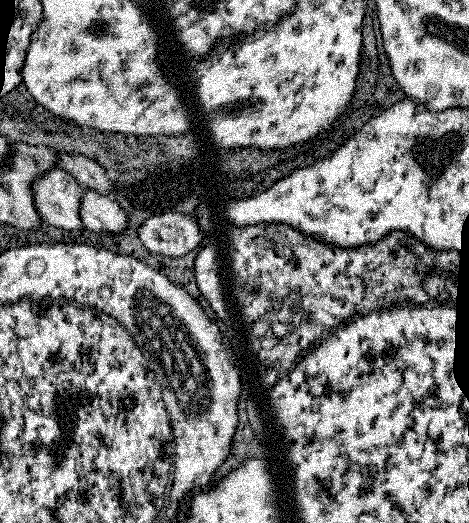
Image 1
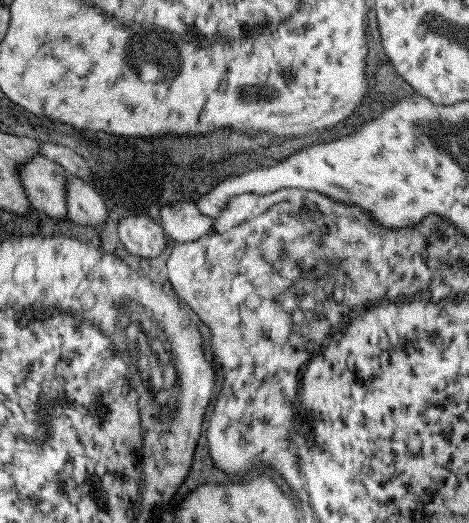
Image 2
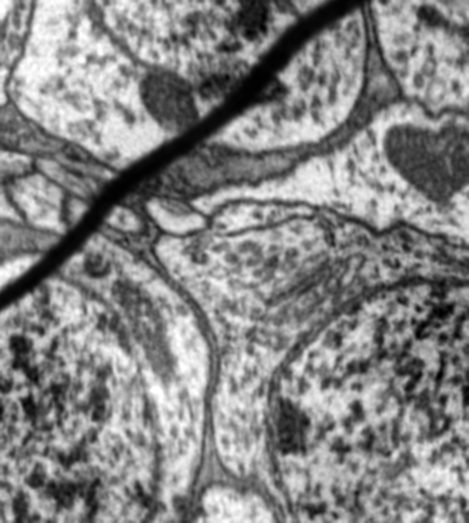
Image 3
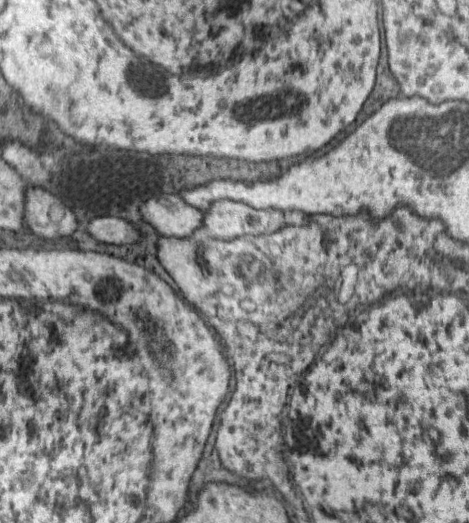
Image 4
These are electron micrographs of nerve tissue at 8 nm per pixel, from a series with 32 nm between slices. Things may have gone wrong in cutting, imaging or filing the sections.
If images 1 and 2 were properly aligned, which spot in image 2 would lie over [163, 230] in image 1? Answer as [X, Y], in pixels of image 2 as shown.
[141, 231]

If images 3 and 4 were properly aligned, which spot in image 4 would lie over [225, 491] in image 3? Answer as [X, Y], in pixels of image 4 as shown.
[227, 483]

